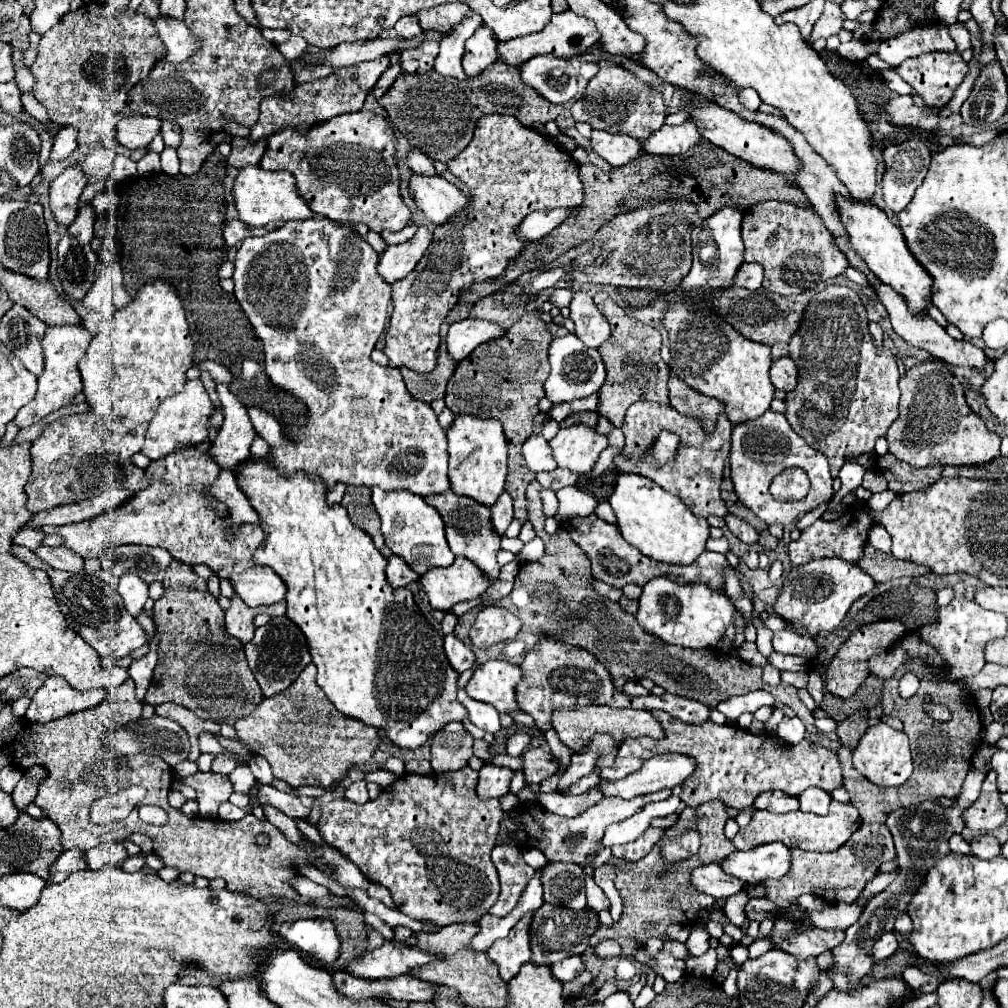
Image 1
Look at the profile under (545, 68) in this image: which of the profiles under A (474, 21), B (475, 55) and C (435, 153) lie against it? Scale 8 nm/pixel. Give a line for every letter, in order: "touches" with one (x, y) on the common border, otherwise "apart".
A: apart
B: apart
C: touches (536, 90)

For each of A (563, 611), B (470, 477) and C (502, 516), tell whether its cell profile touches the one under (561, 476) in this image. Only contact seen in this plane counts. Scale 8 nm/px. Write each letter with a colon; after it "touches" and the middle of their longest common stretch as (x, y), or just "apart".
A: touches (539, 483)
B: apart
C: apart

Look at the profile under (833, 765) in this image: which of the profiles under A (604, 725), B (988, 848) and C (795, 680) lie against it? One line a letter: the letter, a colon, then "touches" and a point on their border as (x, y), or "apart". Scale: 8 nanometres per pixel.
A: touches (644, 735)
B: apart
C: apart

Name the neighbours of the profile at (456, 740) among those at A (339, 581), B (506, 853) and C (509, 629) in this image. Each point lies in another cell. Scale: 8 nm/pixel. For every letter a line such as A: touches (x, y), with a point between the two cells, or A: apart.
A: touches (443, 727)
B: apart
C: apart

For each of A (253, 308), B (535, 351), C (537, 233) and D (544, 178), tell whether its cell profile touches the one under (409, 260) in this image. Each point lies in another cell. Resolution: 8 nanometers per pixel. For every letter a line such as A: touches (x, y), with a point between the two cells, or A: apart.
A: touches (379, 273)
B: apart
C: apart
D: touches (417, 261)

